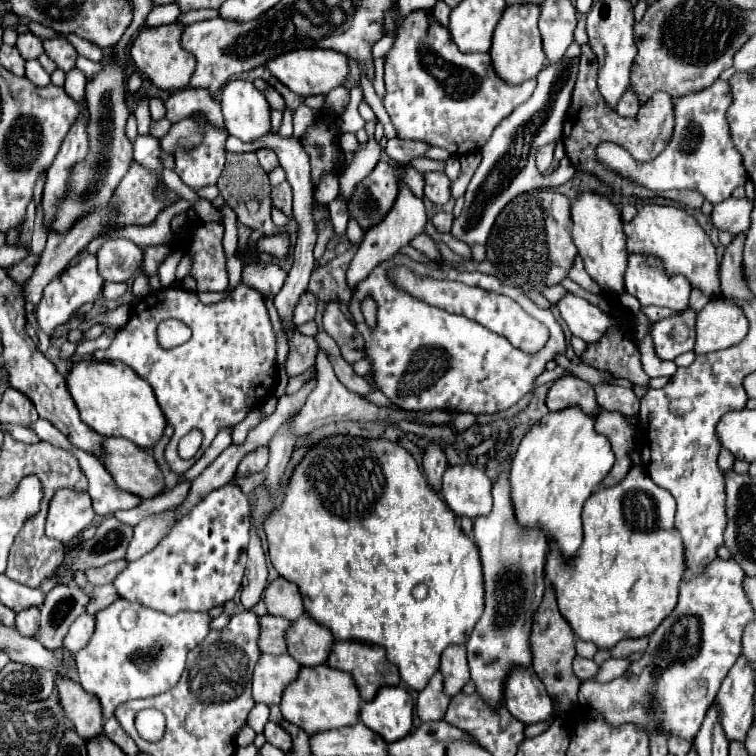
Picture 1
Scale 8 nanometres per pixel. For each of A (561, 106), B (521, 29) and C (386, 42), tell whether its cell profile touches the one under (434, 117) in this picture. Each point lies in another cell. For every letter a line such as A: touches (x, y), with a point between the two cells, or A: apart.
A: touches (509, 115)
B: touches (504, 78)
C: touches (391, 45)

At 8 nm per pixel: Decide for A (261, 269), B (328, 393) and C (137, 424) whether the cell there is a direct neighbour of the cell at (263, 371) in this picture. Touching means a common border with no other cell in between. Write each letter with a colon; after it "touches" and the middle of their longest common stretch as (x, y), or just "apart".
A: touches (254, 287)
B: apart
C: touches (141, 378)

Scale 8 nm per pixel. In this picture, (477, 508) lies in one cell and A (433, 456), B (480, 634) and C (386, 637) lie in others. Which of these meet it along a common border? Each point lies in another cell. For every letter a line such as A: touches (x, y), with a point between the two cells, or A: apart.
A: touches (442, 479)
B: touches (490, 504)
C: touches (448, 506)

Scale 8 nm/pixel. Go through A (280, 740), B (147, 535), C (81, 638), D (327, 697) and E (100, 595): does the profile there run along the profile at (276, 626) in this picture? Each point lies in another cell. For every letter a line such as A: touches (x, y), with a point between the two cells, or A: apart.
A: apart
B: apart
C: apart
D: apart
E: apart

